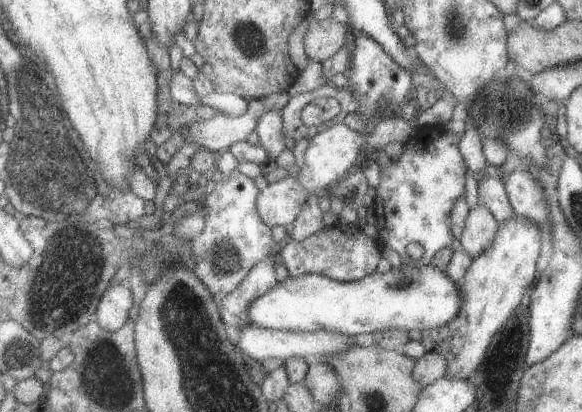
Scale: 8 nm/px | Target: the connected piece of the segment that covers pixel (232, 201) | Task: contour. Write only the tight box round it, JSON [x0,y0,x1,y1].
[192,169,274,299]

